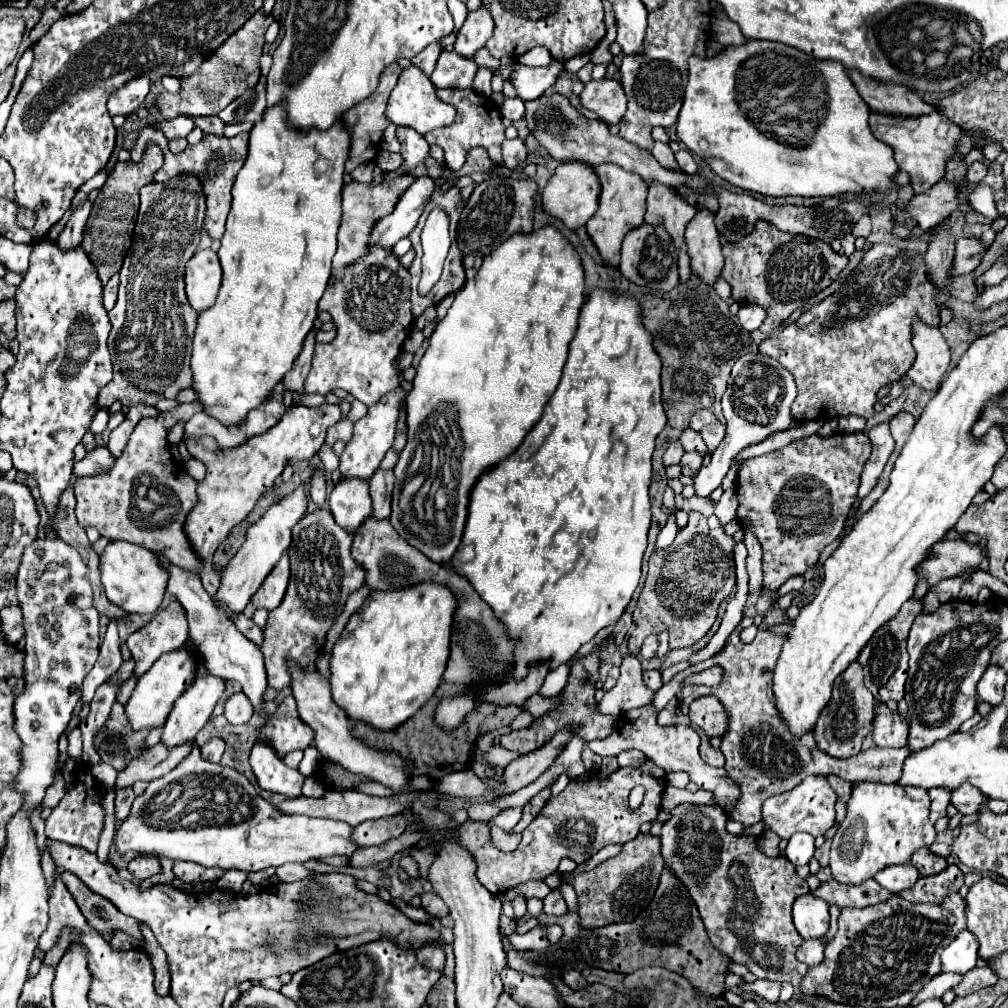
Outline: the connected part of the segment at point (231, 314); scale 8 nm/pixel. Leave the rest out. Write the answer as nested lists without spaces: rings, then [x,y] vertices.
[[[284,104],[268,108],[250,132],[248,158],[232,188],[232,210],[218,250],[224,272],[222,286],[216,302],[198,314],[190,358],[192,388],[198,394],[198,402],[208,416],[226,426],[244,424],[248,412],[272,394],[274,386],[290,372],[306,334],[314,326],[318,300],[326,290],[332,256],[336,252],[348,144],[350,136],[340,120],[324,132],[290,130],[284,120]]]

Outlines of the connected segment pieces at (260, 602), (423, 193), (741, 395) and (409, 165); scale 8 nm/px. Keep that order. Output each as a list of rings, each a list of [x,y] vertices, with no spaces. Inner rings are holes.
[[[284,554],[276,568],[272,568],[272,572],[266,576],[264,584],[258,588],[256,596],[252,596],[252,602],[256,608],[266,608],[266,610],[274,610],[286,592],[288,586],[288,578],[290,578],[290,566],[288,566],[288,556]]]
[[[428,176],[416,178],[416,184],[404,192],[404,198],[400,198],[394,212],[376,224],[372,240],[376,240],[376,244],[384,244],[384,248],[392,248],[400,238],[406,238],[418,224],[418,218],[424,212],[424,206],[430,202],[436,186],[438,184]]]
[[[746,354],[744,358],[740,358],[732,368],[728,388],[722,398],[722,414],[726,418],[726,436],[720,442],[720,446],[712,452],[710,462],[704,468],[700,468],[700,472],[696,474],[696,480],[694,480],[696,494],[702,498],[710,496],[710,492],[722,484],[734,458],[744,448],[766,440],[774,432],[798,428],[800,422],[796,422],[790,414],[790,404],[794,402],[794,398],[796,398],[794,378],[778,360],[764,354],[756,354],[756,356]],[[752,394],[760,394],[760,398],[756,402],[748,402]]]
[[[398,128],[398,140],[402,144],[402,158],[404,158],[404,166],[396,172],[390,172],[390,176],[386,176],[386,180],[392,180],[392,176],[400,176],[400,172],[412,172],[416,166],[420,166],[424,162],[424,158],[428,156],[428,142],[424,140],[422,134],[412,132],[412,128]]]

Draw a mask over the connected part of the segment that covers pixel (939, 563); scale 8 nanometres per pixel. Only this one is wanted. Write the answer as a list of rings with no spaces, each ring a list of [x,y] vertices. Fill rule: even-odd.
[[[964,538],[942,540],[932,550],[932,556],[928,556],[928,560],[922,564],[920,578],[926,578],[930,586],[936,586],[944,578],[954,578],[968,570],[978,570],[984,556],[988,556],[988,552],[986,548],[980,548],[980,544],[966,542]]]

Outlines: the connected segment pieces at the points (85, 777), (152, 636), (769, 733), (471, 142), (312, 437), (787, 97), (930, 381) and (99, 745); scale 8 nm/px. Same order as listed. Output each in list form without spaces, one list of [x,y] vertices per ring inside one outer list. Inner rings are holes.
[[[84,768],[78,774],[78,782],[74,784],[74,788],[60,800],[60,804],[54,808],[54,812],[46,820],[46,838],[52,840],[52,842],[64,842],[64,844],[70,844],[70,846],[84,848],[88,852],[96,852],[98,836],[100,836],[100,830],[102,830],[102,818],[104,818],[104,808],[100,804],[96,780]]]
[[[174,600],[168,608],[160,610],[150,624],[128,636],[126,646],[130,648],[136,662],[132,676],[142,676],[148,672],[162,654],[180,648],[184,638],[188,638],[184,608],[180,608],[180,604]]]
[[[734,630],[722,652],[714,654],[706,662],[700,662],[688,668],[688,674],[692,674],[712,666],[722,666],[724,672],[722,672],[720,684],[718,686],[684,686],[680,696],[682,702],[688,702],[706,694],[714,694],[720,698],[724,708],[728,708],[732,728],[722,736],[720,750],[726,756],[728,776],[732,776],[732,780],[736,780],[736,784],[742,790],[740,808],[736,808],[736,812],[732,812],[730,818],[746,826],[760,822],[760,808],[766,798],[796,788],[806,776],[836,774],[842,780],[848,780],[852,784],[880,778],[882,782],[890,784],[900,780],[904,760],[912,754],[908,746],[904,748],[872,746],[850,758],[832,758],[816,746],[812,732],[804,734],[802,738],[794,738],[792,734],[788,734],[788,728],[778,718],[774,696],[772,696],[772,668],[776,666],[776,656],[780,654],[782,642],[784,642],[784,634],[758,632],[750,644],[744,644],[740,642],[740,630]]]
[[[436,88],[436,96],[438,96],[438,100],[442,100],[446,104],[452,104],[456,108],[456,118],[450,126],[444,126],[444,128],[438,128],[438,130],[432,130],[430,134],[426,134],[426,140],[430,144],[438,144],[444,150],[446,166],[452,168],[452,170],[460,170],[466,162],[468,150],[480,146],[480,148],[488,150],[492,166],[500,168],[502,166],[500,146],[502,146],[502,140],[504,140],[504,126],[502,126],[502,116],[500,116],[498,106],[488,96],[482,96],[480,92],[476,92],[472,88],[466,88],[466,90]]]
[[[324,404],[322,408],[306,408],[306,406],[292,406],[286,410],[282,420],[270,428],[268,432],[254,436],[252,440],[244,442],[236,448],[221,449],[215,439],[208,436],[192,438],[184,434],[184,444],[188,452],[204,462],[206,478],[198,482],[198,502],[188,512],[184,522],[184,532],[196,556],[202,560],[202,568],[198,576],[202,586],[214,596],[220,586],[220,574],[212,568],[212,556],[216,548],[228,538],[230,530],[246,520],[252,512],[256,500],[274,484],[274,480],[282,474],[286,462],[292,460],[310,460],[318,448],[324,444],[326,428],[334,426],[340,420],[340,408],[336,404]]]
[[[750,40],[742,46],[728,46],[714,58],[692,56],[690,78],[684,90],[684,104],[676,122],[676,134],[688,146],[688,150],[706,160],[706,164],[720,178],[742,190],[758,192],[764,196],[828,198],[854,192],[876,192],[880,196],[886,196],[894,186],[892,178],[898,168],[892,156],[892,148],[872,136],[868,128],[868,114],[870,108],[856,92],[852,80],[846,74],[846,68],[840,62],[818,60],[780,42]],[[774,114],[776,124],[786,124],[792,130],[798,130],[800,118],[818,120],[814,122],[816,126],[810,132],[812,136],[802,138],[806,146],[802,146],[800,152],[796,152],[796,148],[784,148],[784,144],[776,144],[776,140],[768,140],[768,132],[764,130],[766,118],[770,118],[770,122],[774,124]]]
[[[914,324],[912,344],[916,348],[916,362],[908,370],[908,378],[924,390],[938,390],[950,366],[950,350],[938,328]]]
[[[116,702],[110,710],[104,728],[98,736],[94,736],[94,748],[102,762],[114,768],[124,768],[124,764],[132,760],[132,756],[138,756],[142,752],[140,746],[148,732],[150,730],[132,732],[128,718],[124,716],[124,706]]]

